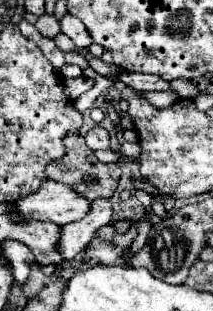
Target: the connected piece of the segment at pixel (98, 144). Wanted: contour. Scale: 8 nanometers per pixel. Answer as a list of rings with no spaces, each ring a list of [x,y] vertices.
[[[96,126],[96,128],[92,128],[92,130],[86,134],[86,144],[88,144],[88,148],[92,148],[92,150],[108,148],[108,146],[110,146],[110,136],[108,136],[108,132],[106,132],[104,128]]]

